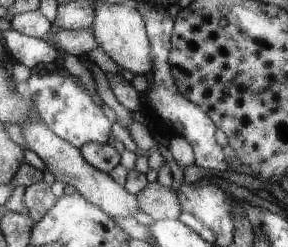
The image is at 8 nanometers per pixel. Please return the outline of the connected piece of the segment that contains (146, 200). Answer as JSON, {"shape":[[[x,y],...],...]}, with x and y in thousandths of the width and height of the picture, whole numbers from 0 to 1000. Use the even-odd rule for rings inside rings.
{"shape":[[[552,741],[507,749],[472,789],[472,806],[479,806],[490,854],[535,891],[618,891],[632,866],[615,785],[597,765],[559,757]]]}

